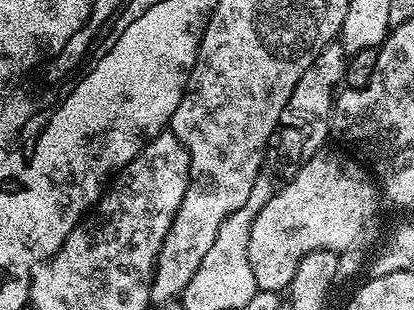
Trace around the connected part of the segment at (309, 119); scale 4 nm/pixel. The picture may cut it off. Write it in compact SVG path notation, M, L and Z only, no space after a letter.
M339 41L330 43L314 60L314 64L310 64L310 68L302 72L290 100L286 100L286 108L282 108L281 123L292 130L300 130L301 136L304 137L300 142L301 159L307 160L314 156L325 145L324 137L329 137L332 103L344 77L345 61L344 48Z

